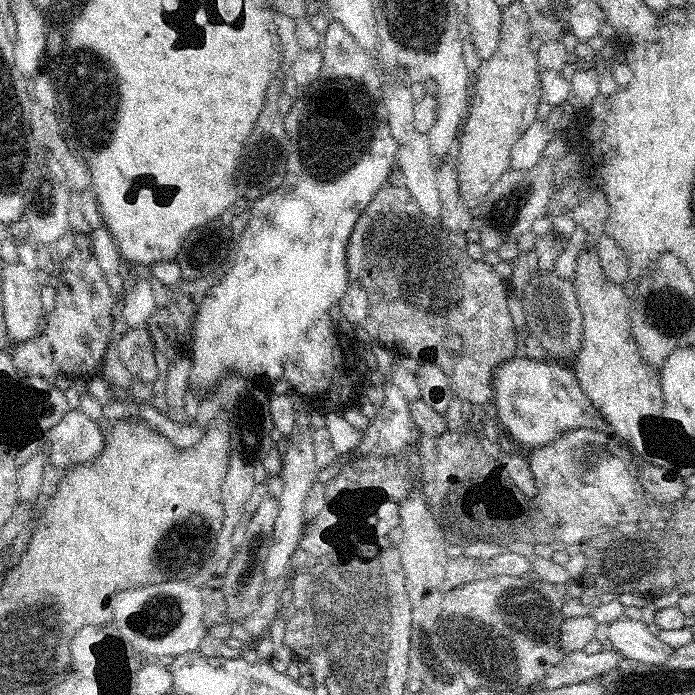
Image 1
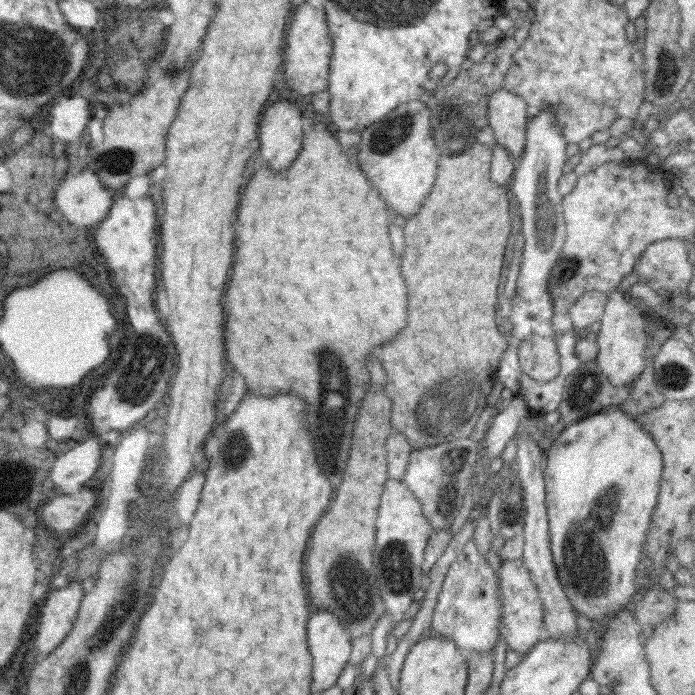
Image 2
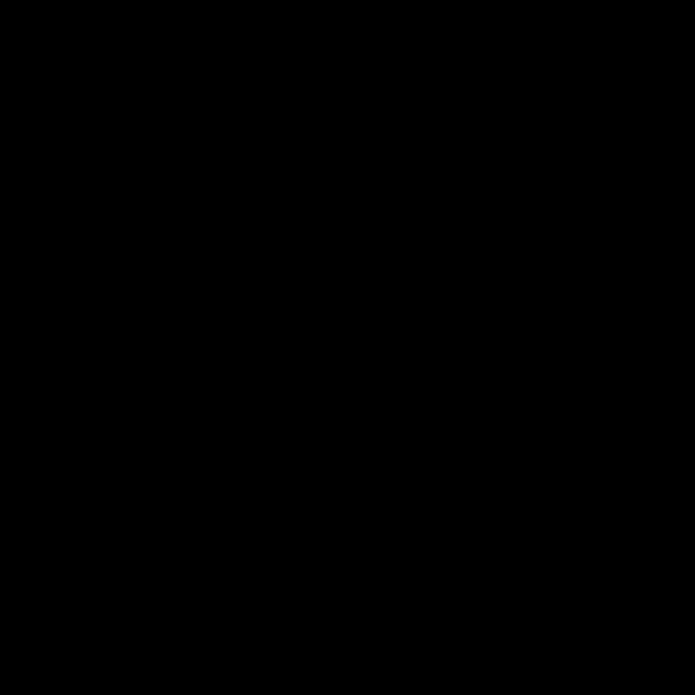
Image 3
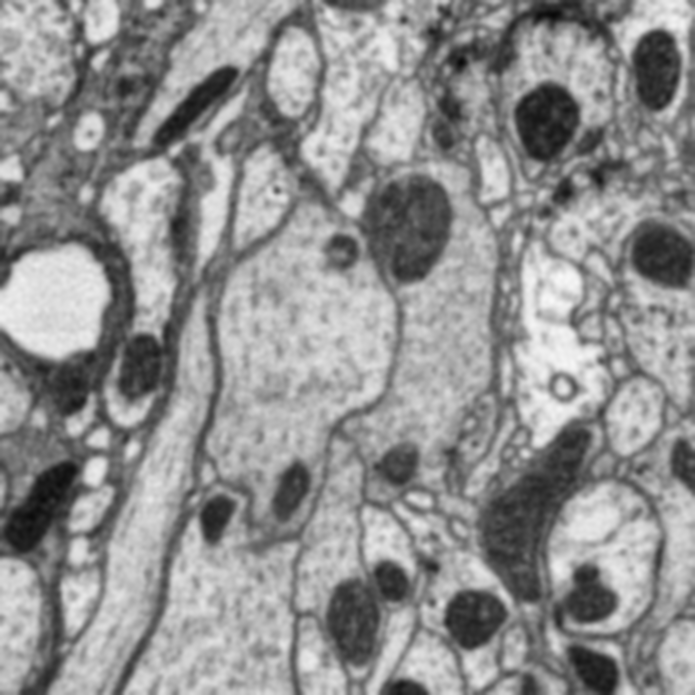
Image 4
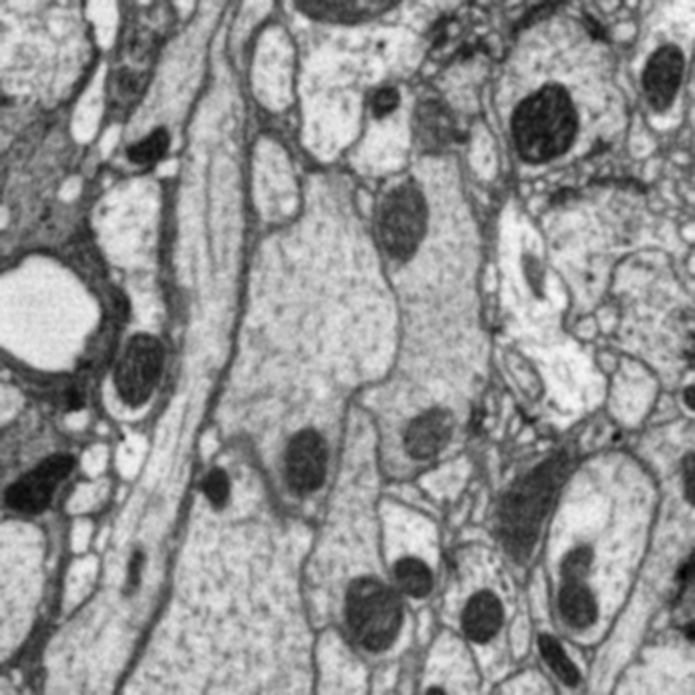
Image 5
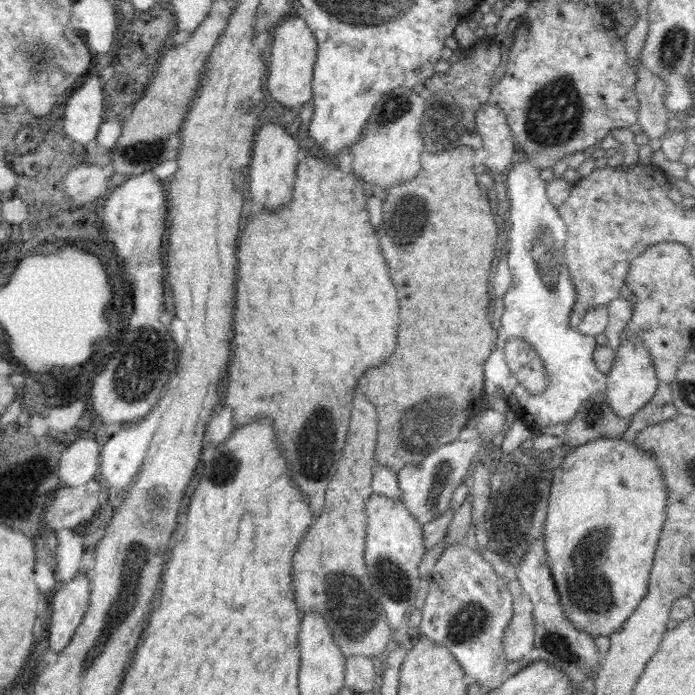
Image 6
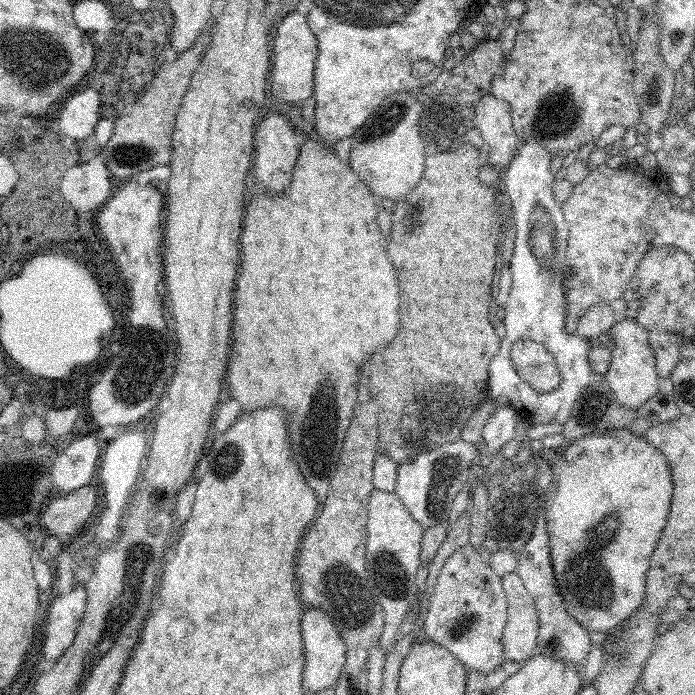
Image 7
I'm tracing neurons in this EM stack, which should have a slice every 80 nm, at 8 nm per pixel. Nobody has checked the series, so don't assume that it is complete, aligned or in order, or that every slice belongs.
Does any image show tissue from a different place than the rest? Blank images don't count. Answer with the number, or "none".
1

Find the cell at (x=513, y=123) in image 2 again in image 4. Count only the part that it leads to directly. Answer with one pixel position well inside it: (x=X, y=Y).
(x=496, y=172)

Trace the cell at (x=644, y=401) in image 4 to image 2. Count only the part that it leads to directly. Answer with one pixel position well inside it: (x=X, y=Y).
(x=622, y=339)

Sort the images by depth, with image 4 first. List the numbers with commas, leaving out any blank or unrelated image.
4, 5, 6, 7, 2

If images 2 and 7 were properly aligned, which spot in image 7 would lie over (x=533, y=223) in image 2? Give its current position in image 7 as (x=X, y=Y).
(x=530, y=224)

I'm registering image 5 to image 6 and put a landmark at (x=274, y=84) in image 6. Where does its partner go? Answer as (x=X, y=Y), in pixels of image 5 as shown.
(x=259, y=87)

